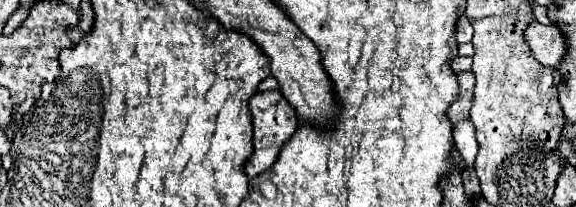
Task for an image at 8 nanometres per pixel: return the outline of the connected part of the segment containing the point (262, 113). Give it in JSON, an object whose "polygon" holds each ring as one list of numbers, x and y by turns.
{"polygon":[[270,90,270,92,256,92,250,102,248,102,248,108,250,108,250,116,252,116,252,126,254,126,254,136,252,136,252,142,254,142,254,152,252,156,246,160,244,164,244,174,248,178,254,178,258,174,262,174,264,170,268,170,274,160,276,160,276,154,280,154,280,148,288,142,288,138,296,132,298,128,298,118,296,118,296,110,284,100,282,92,280,90]]}

